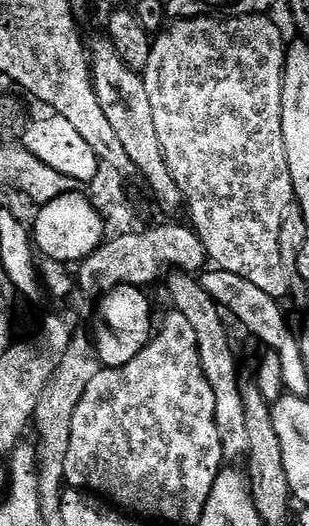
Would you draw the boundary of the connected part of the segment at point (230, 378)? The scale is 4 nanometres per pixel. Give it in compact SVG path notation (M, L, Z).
M174 274L170 280L170 292L174 295L173 307L178 309L192 328L196 350L199 351L200 366L203 367L204 377L215 394L215 418L222 439L222 451L227 457L243 455L248 446L248 426L244 426L244 402L240 398L240 366L230 349L230 336L222 325L223 313L215 300L202 289L201 283L189 275Z

